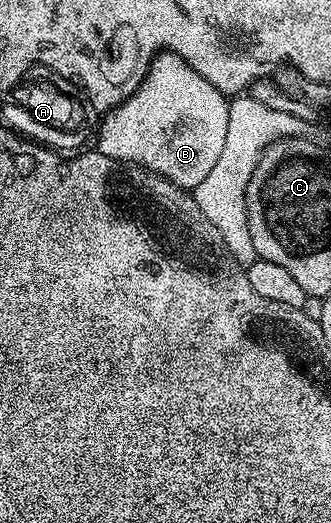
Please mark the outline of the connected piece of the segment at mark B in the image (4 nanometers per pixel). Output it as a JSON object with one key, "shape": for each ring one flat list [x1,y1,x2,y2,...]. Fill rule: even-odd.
{"shape":[[161,51,138,90,101,121,96,150,104,157,141,167,190,192,210,174,226,142,229,99,181,56]]}

